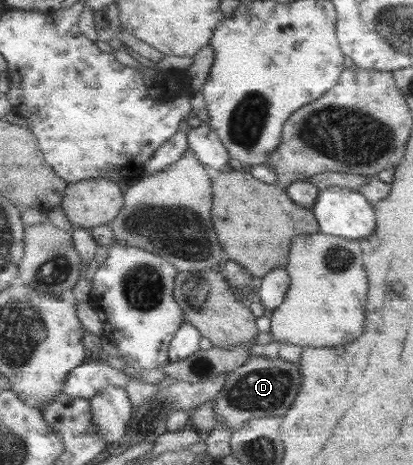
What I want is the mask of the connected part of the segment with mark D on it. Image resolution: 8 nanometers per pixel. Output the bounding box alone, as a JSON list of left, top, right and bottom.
[213,356,303,431]

